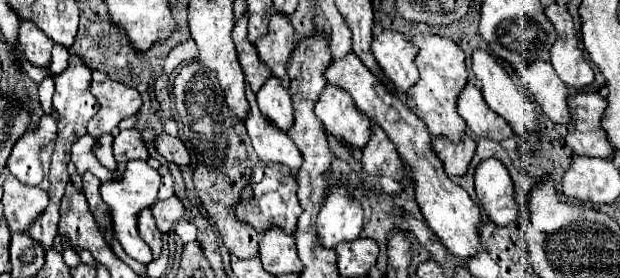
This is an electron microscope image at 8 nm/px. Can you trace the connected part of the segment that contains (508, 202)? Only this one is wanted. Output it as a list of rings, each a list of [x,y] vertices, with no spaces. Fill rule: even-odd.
[[[486,159],[476,165],[474,189],[492,223],[504,227],[516,219],[518,203],[514,201],[514,183],[498,159]]]

